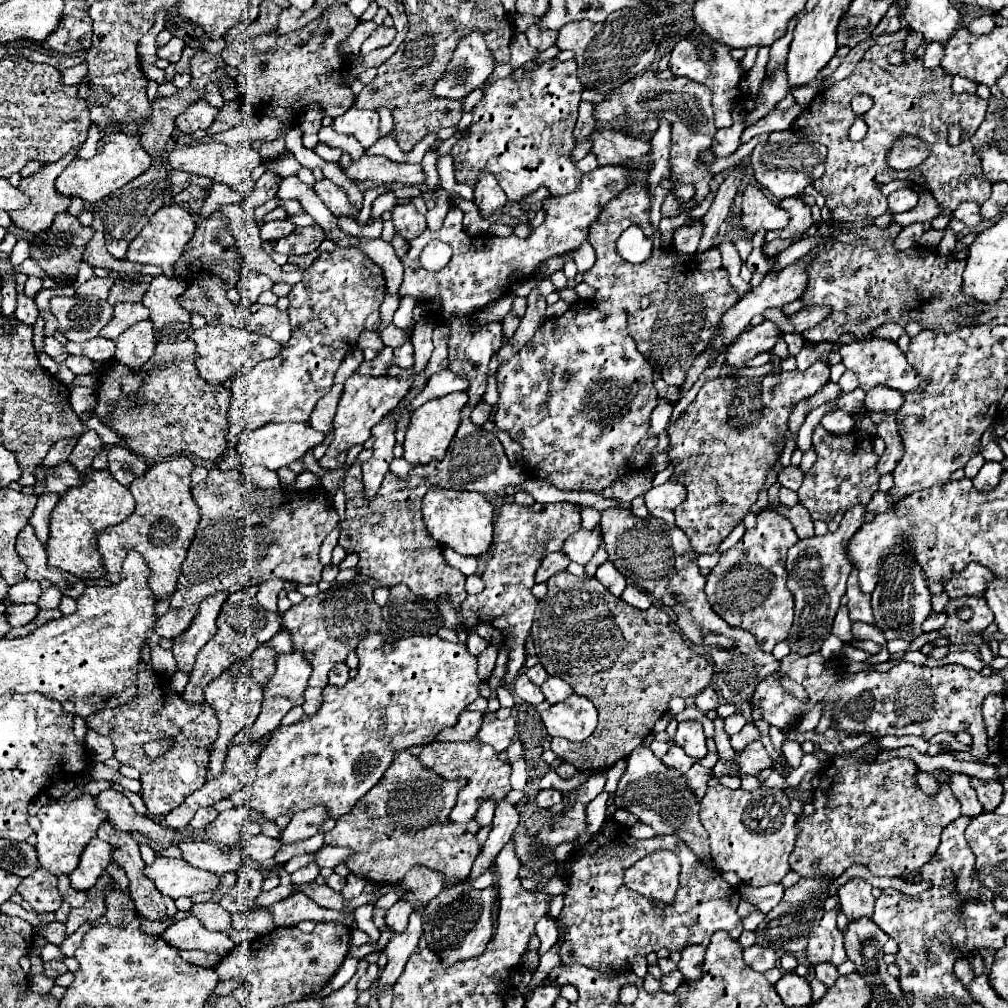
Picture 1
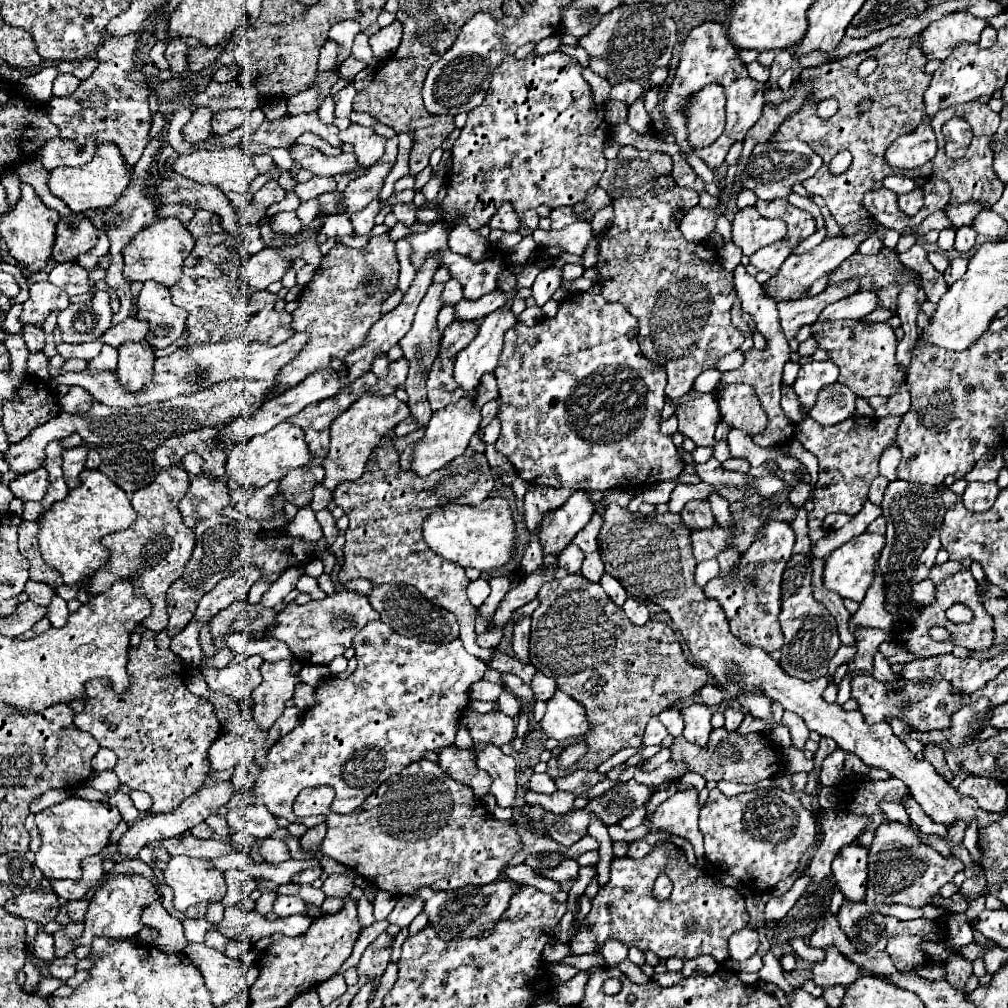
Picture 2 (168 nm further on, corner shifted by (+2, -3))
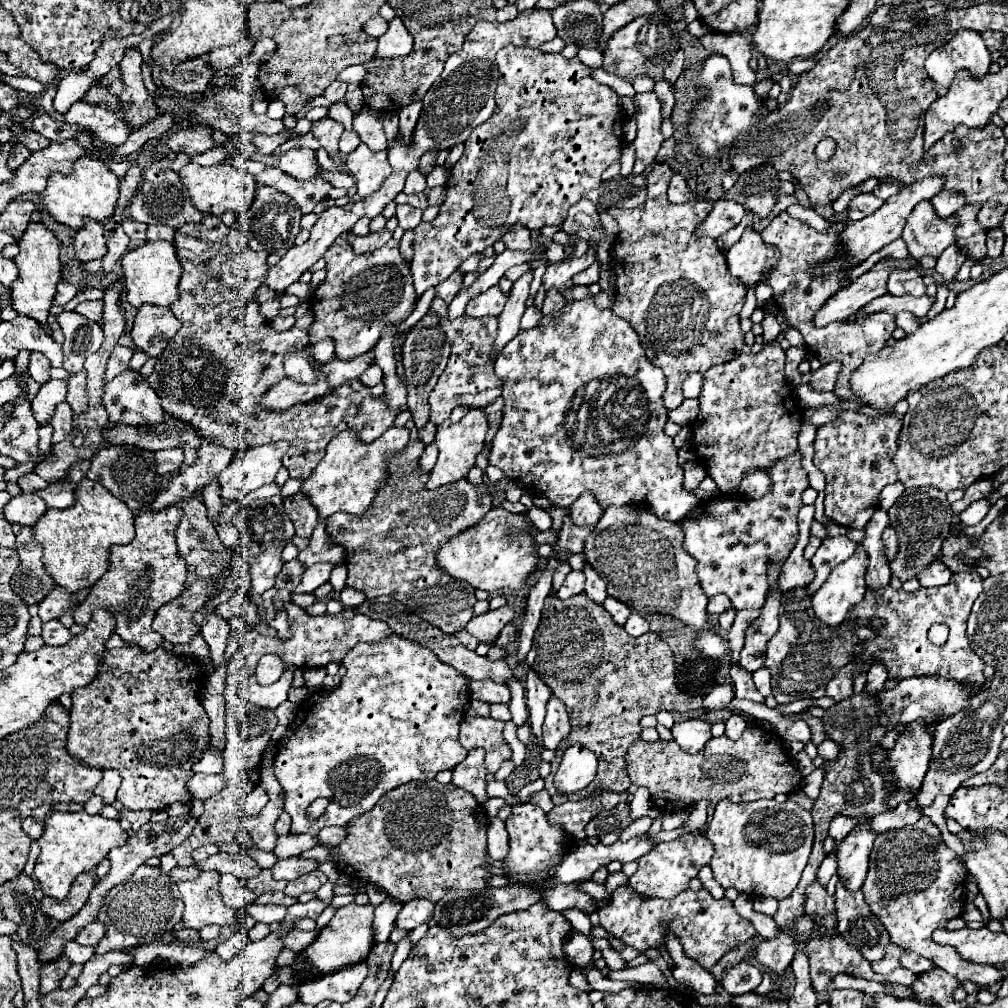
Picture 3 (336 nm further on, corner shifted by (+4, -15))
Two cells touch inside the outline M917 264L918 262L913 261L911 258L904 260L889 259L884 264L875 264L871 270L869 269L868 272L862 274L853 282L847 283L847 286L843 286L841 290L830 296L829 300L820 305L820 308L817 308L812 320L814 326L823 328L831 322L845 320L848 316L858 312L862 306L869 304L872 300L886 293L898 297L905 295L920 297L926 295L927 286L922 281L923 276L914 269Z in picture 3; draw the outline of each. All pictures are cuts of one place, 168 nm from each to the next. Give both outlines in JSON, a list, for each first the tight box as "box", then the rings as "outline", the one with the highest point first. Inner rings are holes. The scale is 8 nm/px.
[{"box":[812,259,918,328],"outline":[[[889,259],[884,264],[875,264],[872,269],[843,286],[829,300],[817,308],[812,322],[816,328],[828,326],[831,322],[841,321],[858,312],[872,300],[888,293],[887,281],[895,268],[914,269],[918,262],[913,259]]]},{"box":[888,268,927,297],"outline":[[[895,268],[888,276],[888,293],[898,297],[926,295],[927,286],[924,285],[922,277],[915,269]]]}]

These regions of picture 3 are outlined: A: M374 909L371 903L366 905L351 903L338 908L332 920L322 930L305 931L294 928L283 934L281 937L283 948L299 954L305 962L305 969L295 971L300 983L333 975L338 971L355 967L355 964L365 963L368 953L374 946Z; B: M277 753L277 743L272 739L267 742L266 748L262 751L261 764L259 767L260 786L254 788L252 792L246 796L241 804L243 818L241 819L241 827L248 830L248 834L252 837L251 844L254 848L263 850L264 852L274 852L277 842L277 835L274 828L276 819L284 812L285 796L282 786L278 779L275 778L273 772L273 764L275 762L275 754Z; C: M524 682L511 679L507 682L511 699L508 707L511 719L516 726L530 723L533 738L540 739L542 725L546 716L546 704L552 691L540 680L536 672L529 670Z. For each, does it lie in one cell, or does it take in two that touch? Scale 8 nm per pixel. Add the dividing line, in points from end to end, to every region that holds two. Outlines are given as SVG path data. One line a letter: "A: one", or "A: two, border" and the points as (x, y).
A: two, border (318, 931), (315, 938), (299, 953)
B: two, border (260, 786), (265, 790), (268, 798), (267, 801), (257, 815), (243, 817)
C: two, border (524, 682), (524, 701), (529, 721)

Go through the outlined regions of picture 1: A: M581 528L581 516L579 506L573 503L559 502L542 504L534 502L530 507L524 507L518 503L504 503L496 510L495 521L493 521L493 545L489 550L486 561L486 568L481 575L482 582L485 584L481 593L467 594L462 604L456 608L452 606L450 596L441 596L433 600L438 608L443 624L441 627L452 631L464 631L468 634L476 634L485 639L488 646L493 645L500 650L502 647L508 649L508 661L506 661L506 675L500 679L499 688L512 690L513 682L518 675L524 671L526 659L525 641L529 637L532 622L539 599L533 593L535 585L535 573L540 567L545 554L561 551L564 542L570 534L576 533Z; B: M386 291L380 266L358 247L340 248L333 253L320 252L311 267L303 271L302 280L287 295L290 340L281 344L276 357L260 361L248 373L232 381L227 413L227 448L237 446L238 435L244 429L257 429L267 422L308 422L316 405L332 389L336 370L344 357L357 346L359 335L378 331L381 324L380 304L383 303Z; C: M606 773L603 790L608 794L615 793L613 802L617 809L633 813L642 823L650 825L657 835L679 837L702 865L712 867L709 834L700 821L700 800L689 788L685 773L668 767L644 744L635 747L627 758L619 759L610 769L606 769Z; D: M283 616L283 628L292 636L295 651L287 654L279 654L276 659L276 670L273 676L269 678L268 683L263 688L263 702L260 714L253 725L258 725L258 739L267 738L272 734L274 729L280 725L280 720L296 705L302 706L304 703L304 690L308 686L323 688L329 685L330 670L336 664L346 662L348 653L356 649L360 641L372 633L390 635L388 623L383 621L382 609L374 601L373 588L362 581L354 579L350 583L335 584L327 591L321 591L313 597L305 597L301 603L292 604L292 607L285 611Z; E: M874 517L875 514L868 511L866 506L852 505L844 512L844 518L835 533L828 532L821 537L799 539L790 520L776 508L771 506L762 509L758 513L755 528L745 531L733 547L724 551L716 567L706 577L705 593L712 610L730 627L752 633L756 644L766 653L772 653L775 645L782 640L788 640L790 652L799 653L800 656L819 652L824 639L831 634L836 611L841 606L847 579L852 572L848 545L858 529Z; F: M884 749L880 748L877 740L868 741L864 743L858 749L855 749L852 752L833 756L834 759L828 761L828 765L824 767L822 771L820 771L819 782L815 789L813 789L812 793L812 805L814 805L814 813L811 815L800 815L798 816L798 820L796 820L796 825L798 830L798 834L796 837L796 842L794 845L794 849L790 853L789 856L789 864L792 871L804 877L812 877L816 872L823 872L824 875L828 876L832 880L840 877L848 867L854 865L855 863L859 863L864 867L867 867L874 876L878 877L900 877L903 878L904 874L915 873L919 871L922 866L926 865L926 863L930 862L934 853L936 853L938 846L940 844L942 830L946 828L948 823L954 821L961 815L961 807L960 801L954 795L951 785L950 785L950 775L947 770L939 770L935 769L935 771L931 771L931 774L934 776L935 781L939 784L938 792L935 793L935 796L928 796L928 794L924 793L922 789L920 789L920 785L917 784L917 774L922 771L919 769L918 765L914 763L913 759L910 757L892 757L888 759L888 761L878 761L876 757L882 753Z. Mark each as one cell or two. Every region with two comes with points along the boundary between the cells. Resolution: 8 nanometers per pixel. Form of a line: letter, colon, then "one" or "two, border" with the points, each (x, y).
A: one
B: one
C: two, border (625, 759), (627, 765), (617, 782), (615, 792)
D: two, border (295, 650), (302, 651), (312, 667), (308, 678), (309, 685)
E: two, border (799, 539), (784, 558), (786, 585), (794, 602), (787, 639)
F: one

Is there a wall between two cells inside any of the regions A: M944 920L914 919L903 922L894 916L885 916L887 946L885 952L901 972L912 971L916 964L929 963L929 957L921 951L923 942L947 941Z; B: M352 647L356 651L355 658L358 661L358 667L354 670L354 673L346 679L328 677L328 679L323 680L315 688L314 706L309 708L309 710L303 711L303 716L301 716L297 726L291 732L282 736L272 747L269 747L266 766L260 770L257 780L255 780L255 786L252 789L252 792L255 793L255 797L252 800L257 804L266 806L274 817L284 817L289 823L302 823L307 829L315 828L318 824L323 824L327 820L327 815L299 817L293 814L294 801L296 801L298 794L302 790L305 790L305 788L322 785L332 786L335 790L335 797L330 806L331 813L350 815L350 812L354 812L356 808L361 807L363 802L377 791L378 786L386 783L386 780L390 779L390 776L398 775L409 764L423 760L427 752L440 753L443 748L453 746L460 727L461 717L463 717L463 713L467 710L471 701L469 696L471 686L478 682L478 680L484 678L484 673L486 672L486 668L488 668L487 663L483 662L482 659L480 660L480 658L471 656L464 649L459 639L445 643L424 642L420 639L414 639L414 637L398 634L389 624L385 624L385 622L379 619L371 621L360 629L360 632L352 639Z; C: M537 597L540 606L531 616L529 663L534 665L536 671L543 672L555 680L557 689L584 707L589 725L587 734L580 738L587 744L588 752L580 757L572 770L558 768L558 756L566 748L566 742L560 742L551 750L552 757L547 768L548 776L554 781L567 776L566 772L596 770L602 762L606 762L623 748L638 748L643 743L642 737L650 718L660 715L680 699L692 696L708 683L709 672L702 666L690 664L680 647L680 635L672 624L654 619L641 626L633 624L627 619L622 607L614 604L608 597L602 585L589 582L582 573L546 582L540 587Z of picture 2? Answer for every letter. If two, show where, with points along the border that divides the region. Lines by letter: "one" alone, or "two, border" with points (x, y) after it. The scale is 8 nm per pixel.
A: one
B: one
C: one

